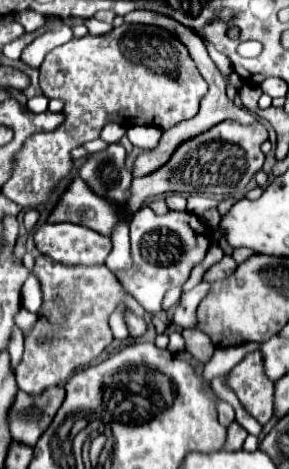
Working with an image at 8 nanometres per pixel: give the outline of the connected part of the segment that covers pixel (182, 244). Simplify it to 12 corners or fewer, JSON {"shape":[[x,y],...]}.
{"shape":[[190,212],[132,220],[126,294],[156,314],[206,256],[210,230]]}

